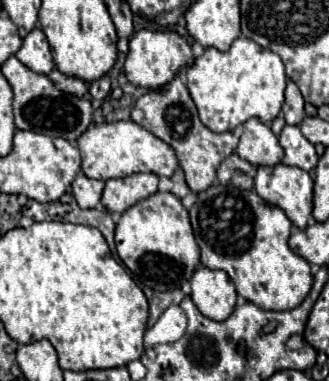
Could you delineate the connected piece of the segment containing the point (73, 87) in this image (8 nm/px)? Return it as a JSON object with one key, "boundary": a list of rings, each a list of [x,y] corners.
{"boundary":[[[52,70],[52,72],[48,74],[48,78],[52,80],[52,84],[54,84],[56,88],[60,88],[60,90],[66,92],[66,94],[72,94],[72,96],[78,96],[78,98],[82,98],[82,96],[88,94],[88,84],[86,84],[86,82],[76,80],[76,78],[70,78],[70,76],[64,76],[64,74],[60,74],[58,70]]]}

